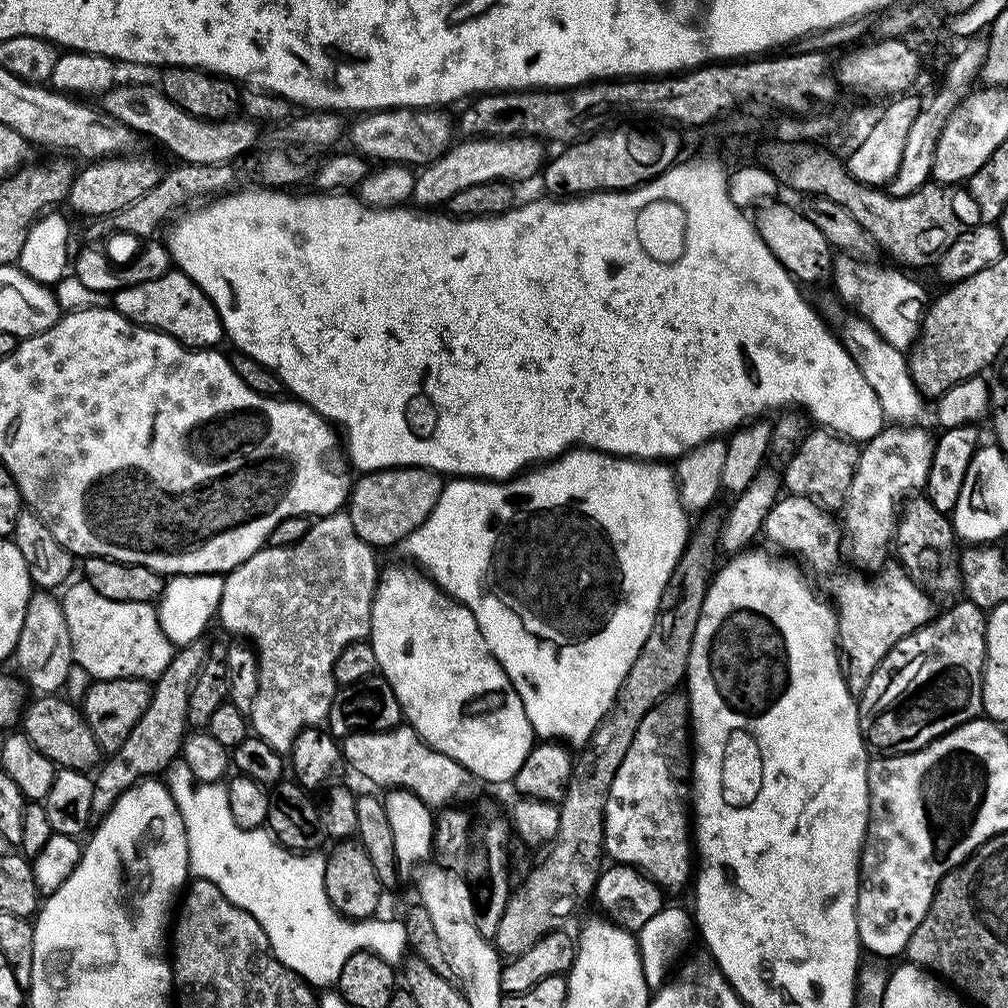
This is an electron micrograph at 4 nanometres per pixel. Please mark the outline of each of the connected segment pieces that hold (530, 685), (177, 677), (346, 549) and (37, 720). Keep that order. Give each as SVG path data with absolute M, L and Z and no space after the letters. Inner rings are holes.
M573 450L546 464L541 470L529 471L511 482L452 478L441 487L440 495L422 526L418 526L408 537L406 547L409 554L421 564L419 567L431 577L436 587L474 614L490 654L494 654L502 670L506 670L514 690L522 698L529 713L530 726L537 737L548 742L573 740L576 744L587 745L609 713L623 713L623 708L625 711L630 698L628 667L639 648L651 648L654 638L658 638L664 615L680 586L680 579L688 569L698 539L698 522L683 491L681 473L676 471L672 466L625 466L595 450ZM536 708L544 711L544 720L540 720Z
M192 646L179 649L173 655L170 666L160 679L155 681L152 700L148 704L146 714L118 752L109 755L106 766L98 778L95 777L93 813L108 812L123 792L127 792L143 778L153 777L160 770L165 771L179 757L188 730L188 710L192 690L206 662L206 656L203 656L199 648Z
M346 514L335 517L320 518L315 521L316 524L297 544L290 544L286 548L272 548L265 546L259 552L246 561L245 564L238 568L232 569L231 572L224 576L224 585L222 586L222 602L218 613L219 623L224 623L224 628L228 632L233 632L236 638L243 638L256 653L259 664L260 682L258 684L257 698L254 702L253 712L250 715L251 731L261 741L268 744L275 752L281 754L291 753L295 746L296 740L299 739L300 733L308 728L315 728L323 725L330 714L330 706L334 702L338 685L334 678L336 663L340 656L352 644L359 644L369 639L372 631L372 599L376 596L376 585L378 575L376 576L376 556L377 553L362 538L356 536L356 531L352 525L352 520Z
M44 694L37 697L30 706L28 704L22 714L23 735L57 767L69 771L89 770L102 756L102 750L97 746L79 709L67 699L60 698L56 694Z

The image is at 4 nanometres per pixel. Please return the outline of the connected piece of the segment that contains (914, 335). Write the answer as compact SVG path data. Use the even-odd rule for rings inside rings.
M852 258L837 259L834 264L835 291L843 300L845 308L849 308L863 324L870 326L870 330L874 330L874 334L878 334L878 338L882 338L882 342L890 346L890 350L894 350L899 356L911 357L919 348L922 335L922 316L912 309L915 290L910 285L887 276L880 268L864 266L848 259Z

